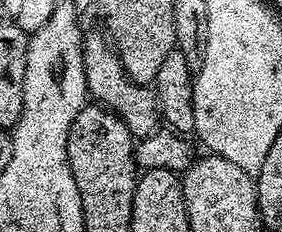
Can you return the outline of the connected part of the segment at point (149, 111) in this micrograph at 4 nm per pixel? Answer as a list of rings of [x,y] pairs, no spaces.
[[[88,33],[83,39],[83,63],[88,95],[98,100],[108,110],[113,110],[115,115],[123,121],[125,128],[129,128],[132,139],[138,140],[149,136],[161,126],[159,98],[150,85],[128,78],[123,67],[118,64],[112,64],[103,70],[103,58],[112,57],[113,46],[102,33],[99,34]]]

